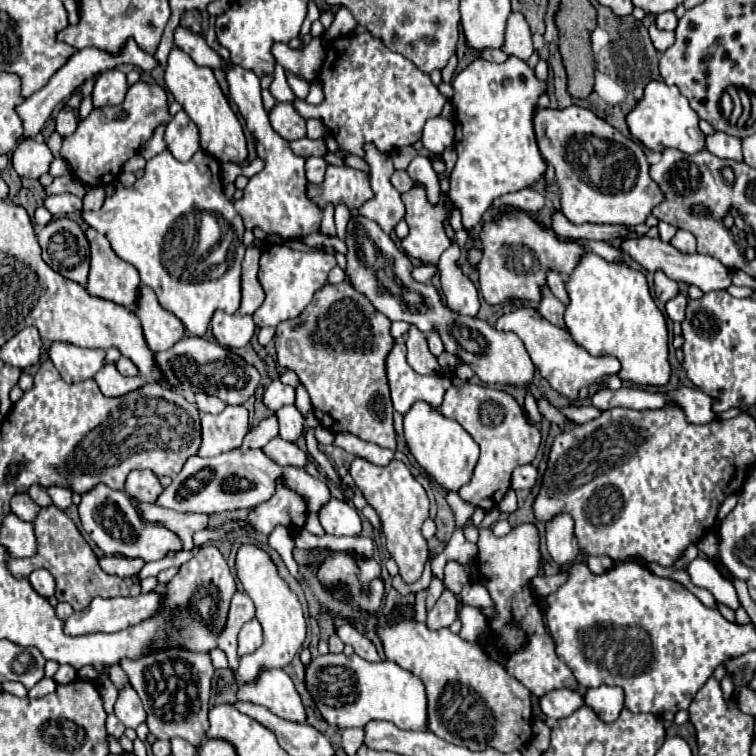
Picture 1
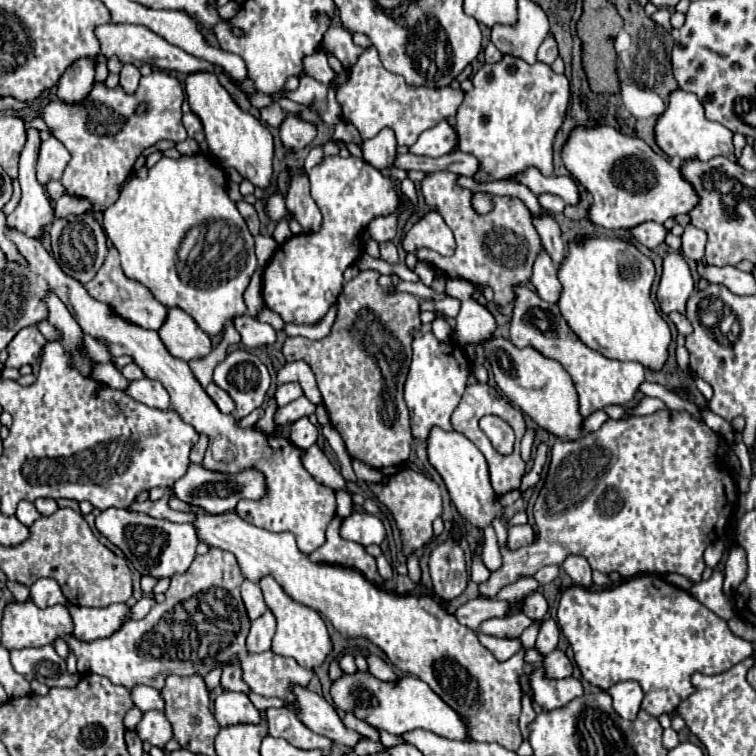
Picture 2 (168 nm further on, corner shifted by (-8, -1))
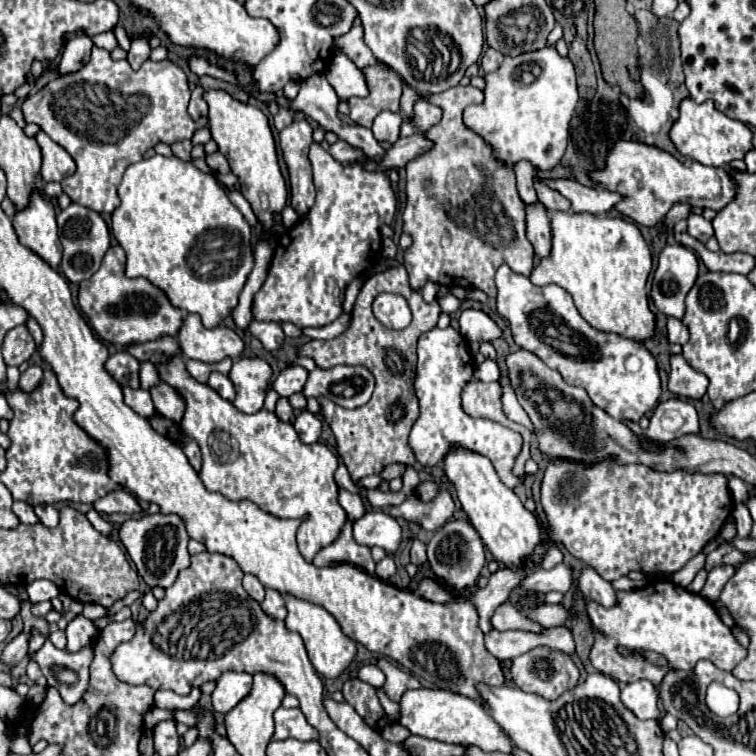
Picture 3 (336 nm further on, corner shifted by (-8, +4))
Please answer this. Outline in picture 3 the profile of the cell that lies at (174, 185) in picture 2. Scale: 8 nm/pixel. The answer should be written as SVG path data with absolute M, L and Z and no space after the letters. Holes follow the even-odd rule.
M154 155L152 159L142 159L140 163L134 163L126 169L124 177L122 177L122 183L118 185L118 197L120 197L120 207L114 209L112 213L112 233L116 237L116 241L122 245L122 249L126 251L126 277L144 277L148 279L154 287L158 287L160 291L166 293L166 297L170 299L170 303L182 311L188 311L188 313L196 313L202 317L202 323L204 327L208 329L214 329L218 327L238 305L238 295L254 267L254 251L252 251L252 233L250 233L250 227L248 223L244 221L242 213L232 205L232 201L228 199L228 195L224 193L224 189L216 183L216 179L208 173L202 173L194 163L190 161L182 161L178 159L176 155L172 157L162 157L162 155Z

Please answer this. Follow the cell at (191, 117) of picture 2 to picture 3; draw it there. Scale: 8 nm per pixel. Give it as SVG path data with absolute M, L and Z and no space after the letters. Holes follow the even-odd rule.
M196 87L196 89L192 91L192 99L190 99L190 105L188 105L188 115L190 115L194 121L206 117L206 113L208 113L208 107L206 107L206 101L202 99L202 93L204 93L202 87Z

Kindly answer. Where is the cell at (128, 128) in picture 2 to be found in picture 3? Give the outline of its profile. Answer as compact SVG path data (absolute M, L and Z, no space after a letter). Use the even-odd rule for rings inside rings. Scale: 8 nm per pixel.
M94 47L88 65L84 65L78 73L58 77L50 81L46 87L42 87L38 93L28 95L26 101L22 103L22 111L26 123L40 125L40 129L48 133L52 141L62 145L76 161L76 173L68 175L62 181L64 193L78 205L84 205L98 213L112 213L120 205L116 187L126 167L138 163L142 155L156 143L170 145L174 141L184 141L190 139L198 127L206 127L206 119L190 121L186 113L188 101L190 101L188 77L178 65L170 63L168 59L158 63L146 61L138 71L134 71L130 69L128 61L112 61L108 51Z

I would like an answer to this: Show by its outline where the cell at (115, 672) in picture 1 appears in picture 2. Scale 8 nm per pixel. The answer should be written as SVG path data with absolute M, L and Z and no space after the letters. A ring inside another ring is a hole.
M136 686L132 688L132 700L140 710L162 710L162 694L150 686Z

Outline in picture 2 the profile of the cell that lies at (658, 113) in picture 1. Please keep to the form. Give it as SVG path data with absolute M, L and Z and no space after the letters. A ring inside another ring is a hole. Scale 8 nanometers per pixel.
M676 90L670 94L670 104L666 112L658 118L656 122L656 142L658 146L670 156L678 156L682 162L686 160L710 160L716 156L726 156L730 158L734 154L734 144L732 144L734 132L730 132L726 126L706 120L704 116L704 106L696 98L696 94L688 94L684 90Z

